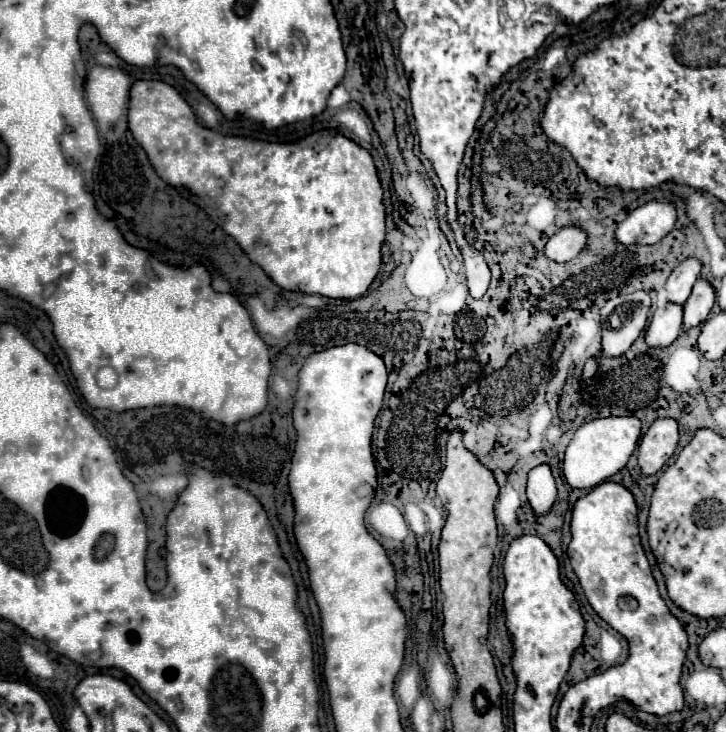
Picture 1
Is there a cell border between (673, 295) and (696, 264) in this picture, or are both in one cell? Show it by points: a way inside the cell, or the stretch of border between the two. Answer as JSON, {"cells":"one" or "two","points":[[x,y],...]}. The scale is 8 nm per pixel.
{"cells":"one","points":[[683,278]]}

